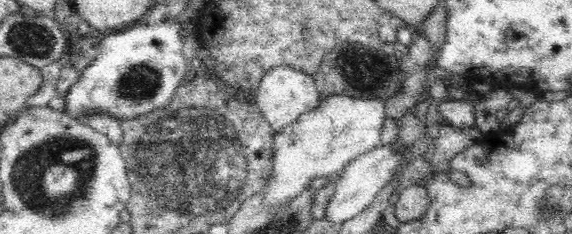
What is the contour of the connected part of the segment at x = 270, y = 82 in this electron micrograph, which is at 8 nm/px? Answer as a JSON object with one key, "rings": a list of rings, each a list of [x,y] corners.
{"rings":[[[282,64],[271,68],[261,78],[256,92],[256,106],[274,132],[281,132],[285,126],[293,124],[301,114],[316,110],[323,99],[313,75],[295,70],[290,66],[283,66]]]}

